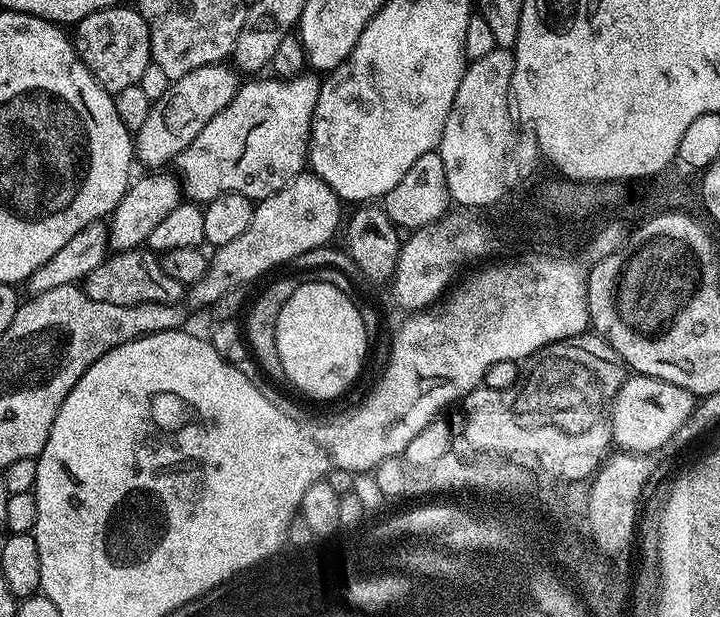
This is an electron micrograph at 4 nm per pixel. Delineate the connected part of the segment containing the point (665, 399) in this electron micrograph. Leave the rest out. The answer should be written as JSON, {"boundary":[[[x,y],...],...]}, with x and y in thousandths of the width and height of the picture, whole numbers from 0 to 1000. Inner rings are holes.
{"boundary":[[[888,606],[874,608],[850,660],[850,712],[865,731],[911,736],[924,720],[932,721],[936,703],[958,677],[964,643],[947,626]]]}

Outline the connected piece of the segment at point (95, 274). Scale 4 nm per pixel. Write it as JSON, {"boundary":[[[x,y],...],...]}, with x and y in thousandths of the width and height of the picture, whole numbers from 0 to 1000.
{"boundary":[[[185,405],[160,408],[151,413],[114,457],[121,480],[131,489],[153,489],[158,496],[186,496],[188,493],[238,493],[249,494],[249,486],[258,480],[257,462],[236,451],[210,405]]]}

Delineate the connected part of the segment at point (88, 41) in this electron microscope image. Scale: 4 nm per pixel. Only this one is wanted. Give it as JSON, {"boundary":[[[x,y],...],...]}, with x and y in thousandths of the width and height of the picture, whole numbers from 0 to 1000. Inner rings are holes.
{"boundary":[[[188,11],[143,13],[103,42],[103,76],[111,99],[149,149],[163,151],[199,131],[211,104],[211,63],[206,37]],[[106,52],[106,58],[104,58]]]}

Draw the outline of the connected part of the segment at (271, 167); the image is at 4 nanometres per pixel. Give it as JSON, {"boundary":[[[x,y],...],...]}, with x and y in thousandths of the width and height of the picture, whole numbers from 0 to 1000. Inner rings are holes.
{"boundary":[[[424,120],[406,130],[361,128],[367,126],[338,135],[319,172],[297,185],[281,204],[281,217],[244,254],[242,271],[250,277],[253,311],[263,326],[288,327],[303,321],[307,311],[324,311],[360,327],[392,308],[392,301],[424,277],[428,219],[446,125]]]}

